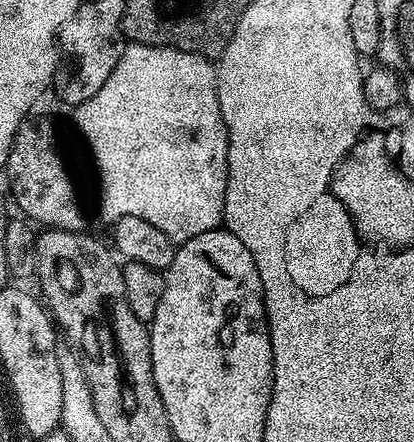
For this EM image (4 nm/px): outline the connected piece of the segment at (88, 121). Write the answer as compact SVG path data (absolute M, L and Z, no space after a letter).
M127 45L116 68L112 68L112 76L104 80L104 88L100 88L100 92L96 92L96 96L89 98L83 106L77 107L73 114L74 122L94 157L94 166L98 169L98 210L107 218L107 223L112 224L124 216L140 216L140 220L148 220L148 224L160 228L160 232L164 232L164 236L168 236L176 244L186 242L192 236L200 236L200 232L219 229L223 225L230 138L226 135L226 125L218 103L218 76L211 59L201 58L187 50L178 50L174 46Z

